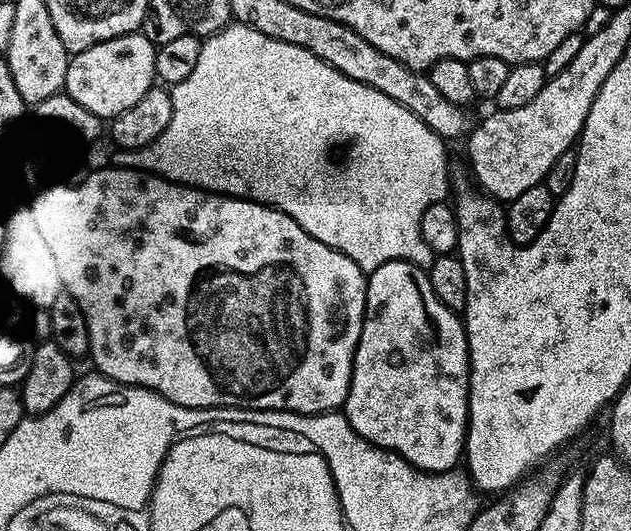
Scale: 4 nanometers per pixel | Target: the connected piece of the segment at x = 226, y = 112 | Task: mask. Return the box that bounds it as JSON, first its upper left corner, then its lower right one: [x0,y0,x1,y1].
[114,23,451,274]

